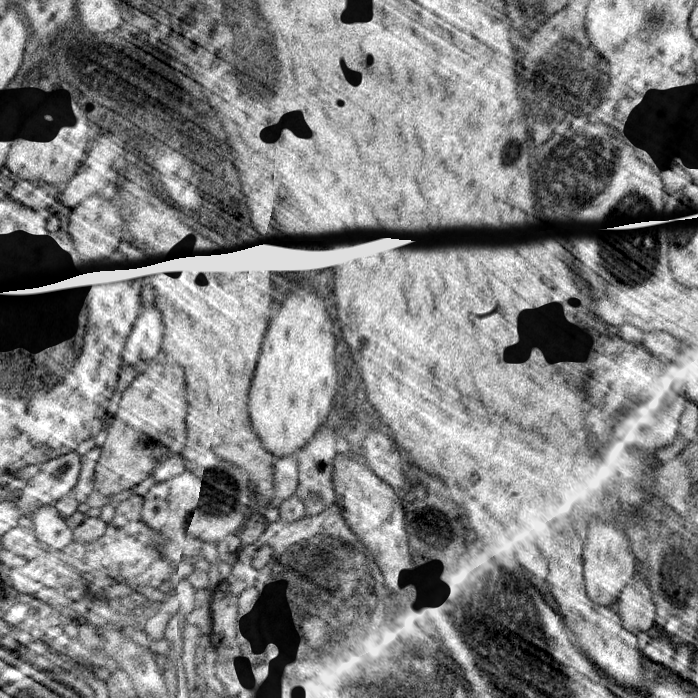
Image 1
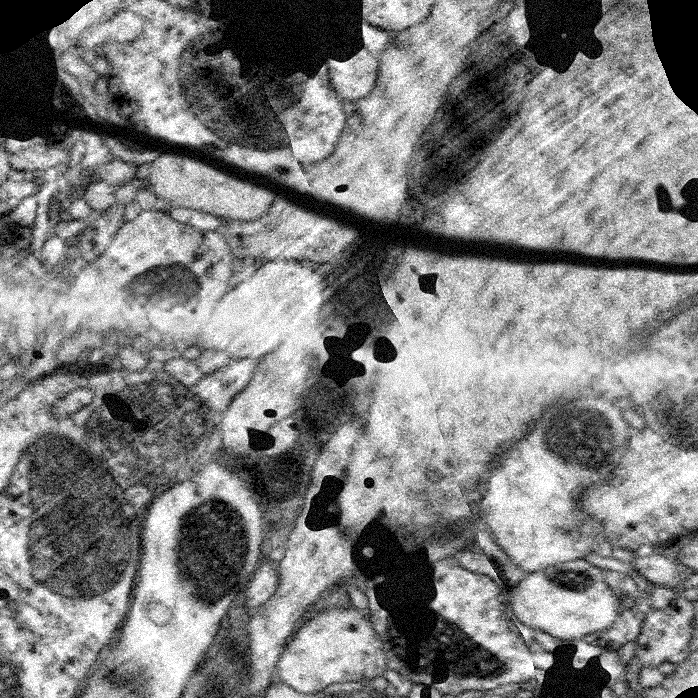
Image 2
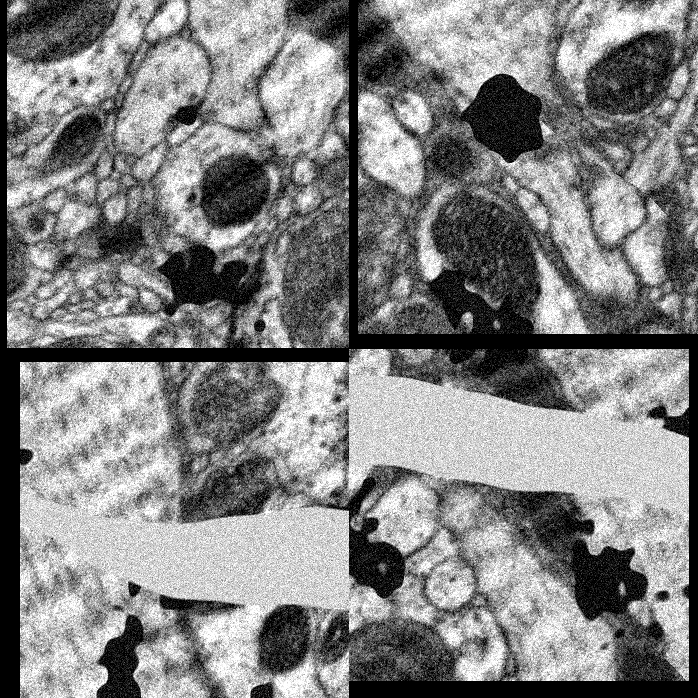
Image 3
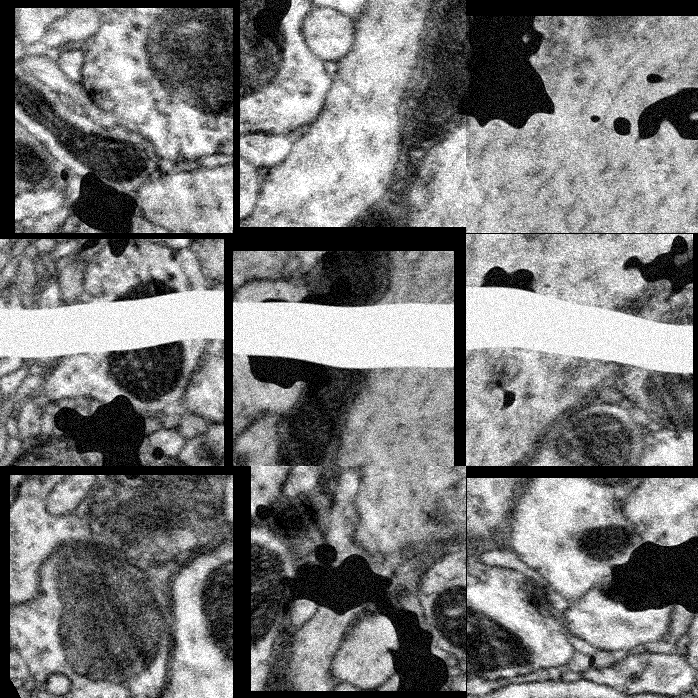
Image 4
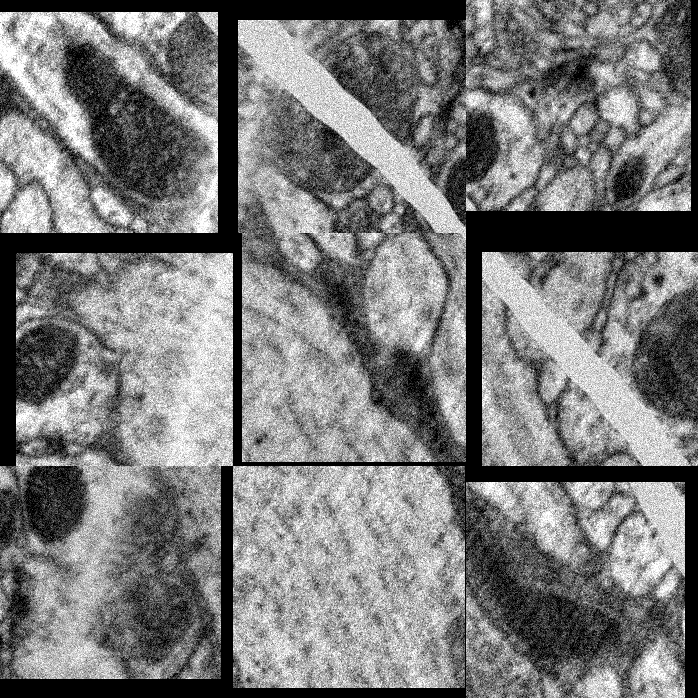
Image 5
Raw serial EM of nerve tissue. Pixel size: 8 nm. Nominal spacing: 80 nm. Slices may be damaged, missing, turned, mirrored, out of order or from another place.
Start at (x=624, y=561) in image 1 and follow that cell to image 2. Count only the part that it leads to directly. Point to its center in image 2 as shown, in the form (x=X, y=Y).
(x=337, y=645)

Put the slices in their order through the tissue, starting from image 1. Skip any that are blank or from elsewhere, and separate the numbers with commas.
1, 5, 3, 4, 2

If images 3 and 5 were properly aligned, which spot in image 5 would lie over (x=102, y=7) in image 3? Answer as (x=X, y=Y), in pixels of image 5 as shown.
(x=647, y=347)

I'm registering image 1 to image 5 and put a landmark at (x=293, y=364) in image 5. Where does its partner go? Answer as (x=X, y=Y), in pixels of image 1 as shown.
(x=407, y=313)

